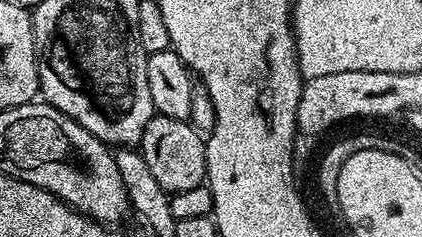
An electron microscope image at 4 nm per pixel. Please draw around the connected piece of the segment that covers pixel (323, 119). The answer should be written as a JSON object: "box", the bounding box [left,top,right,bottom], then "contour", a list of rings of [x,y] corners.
{"box":[296,70,398,136],"contour":[[[348,70],[340,74],[324,74],[320,78],[306,80],[302,85],[302,97],[298,103],[296,128],[306,136],[318,136],[325,128],[338,124],[341,120],[350,120],[353,116],[363,116],[371,121],[380,122],[380,102],[390,84],[398,86],[394,78],[376,78],[376,72]]]}

